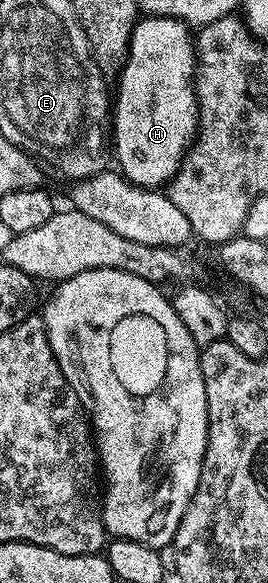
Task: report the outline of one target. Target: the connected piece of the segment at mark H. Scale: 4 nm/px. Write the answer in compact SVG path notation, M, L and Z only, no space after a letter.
M139 17L134 23L126 62L116 75L118 91L112 94L112 150L118 153L123 178L147 188L162 188L178 173L187 150L198 136L198 97L194 91L196 38L179 18Z

